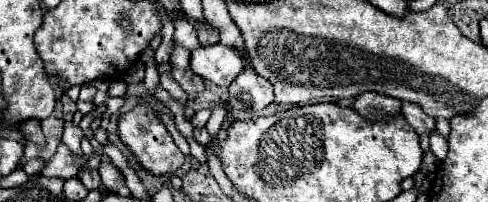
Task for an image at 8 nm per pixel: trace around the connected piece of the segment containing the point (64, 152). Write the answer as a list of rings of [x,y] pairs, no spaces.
[[[60,141],[56,155],[48,161],[48,165],[42,169],[40,175],[50,178],[69,179],[78,174],[80,165],[85,162],[74,162],[74,153],[64,145],[64,141]]]

